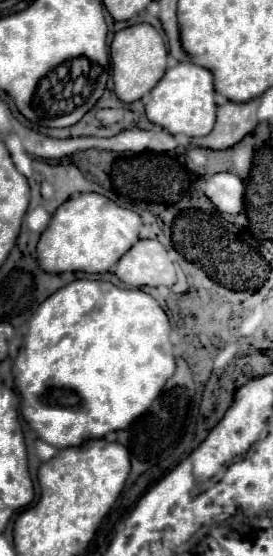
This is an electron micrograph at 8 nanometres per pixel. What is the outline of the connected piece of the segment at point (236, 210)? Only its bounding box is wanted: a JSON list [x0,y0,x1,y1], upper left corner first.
[203,173,243,215]

